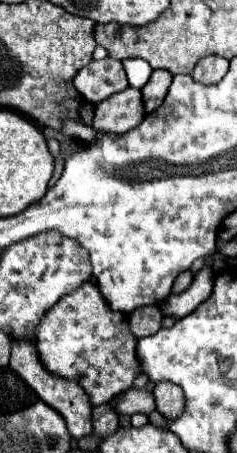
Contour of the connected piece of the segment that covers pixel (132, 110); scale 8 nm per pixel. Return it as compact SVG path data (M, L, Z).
M126 88L120 94L112 94L108 100L96 104L96 108L104 108L104 124L112 124L114 134L132 130L146 114L140 90L136 88Z

